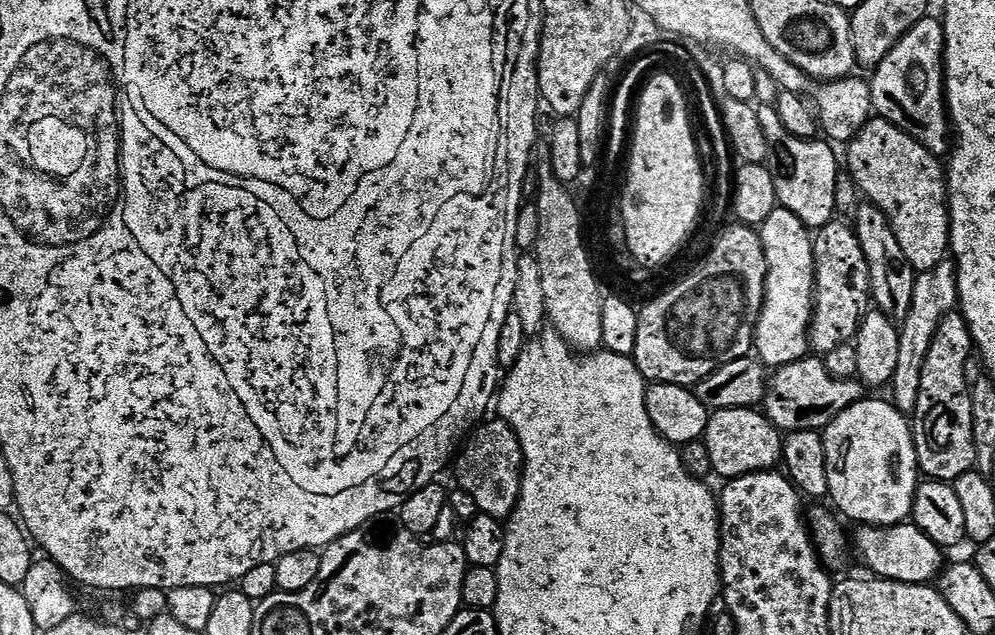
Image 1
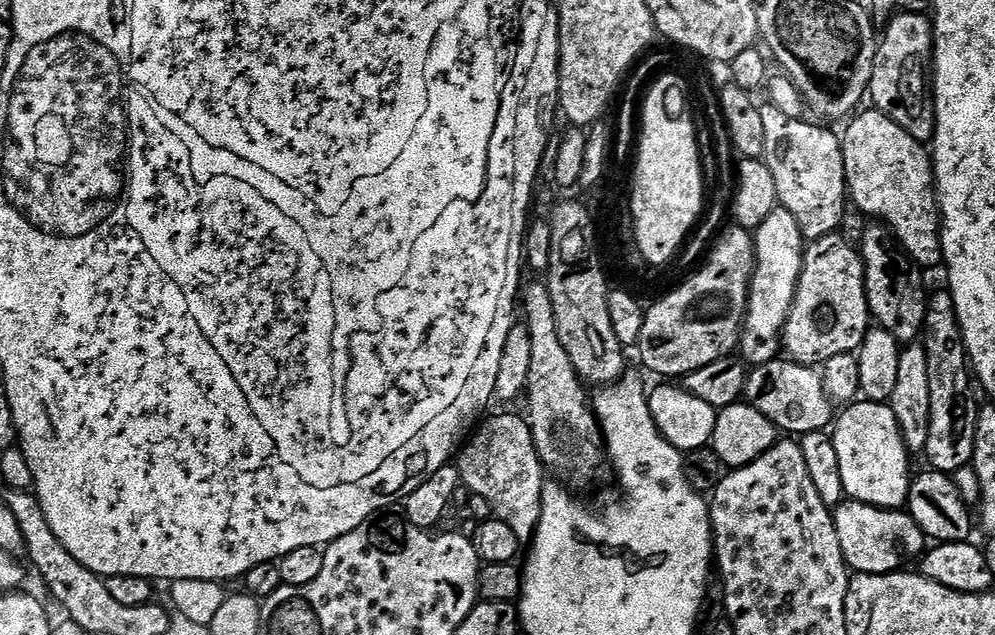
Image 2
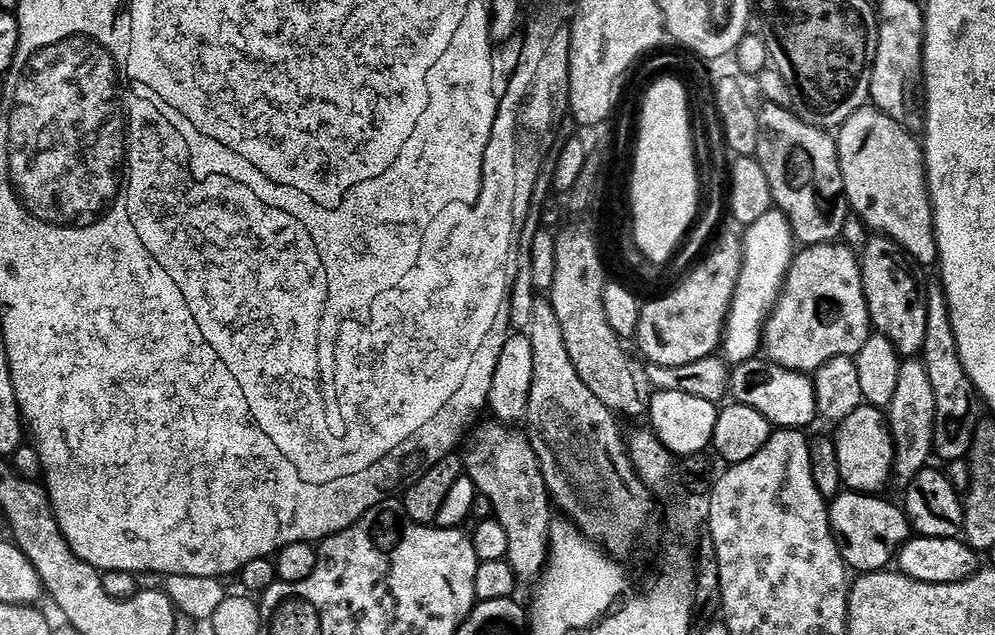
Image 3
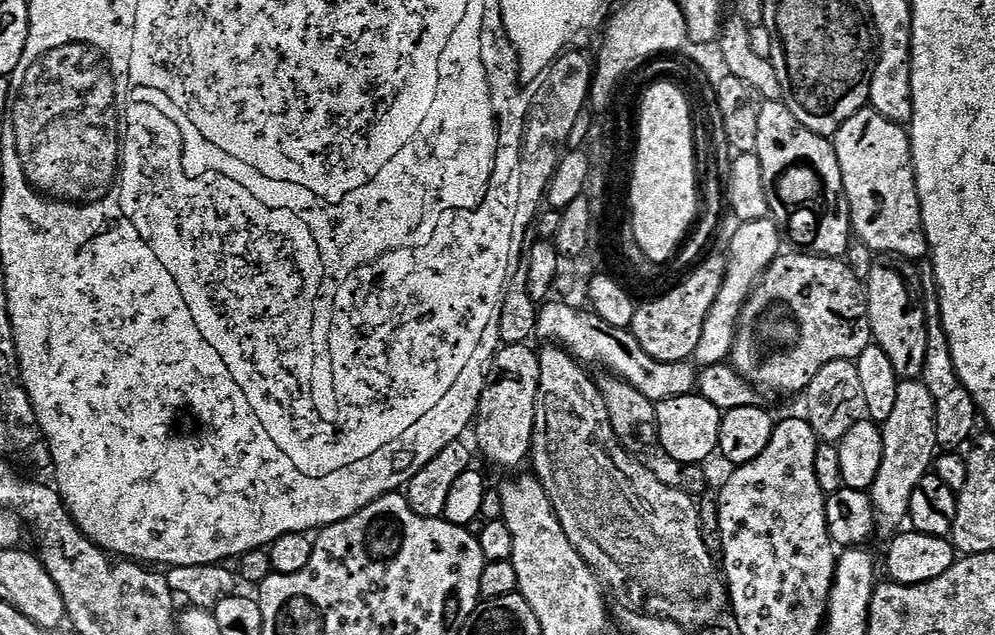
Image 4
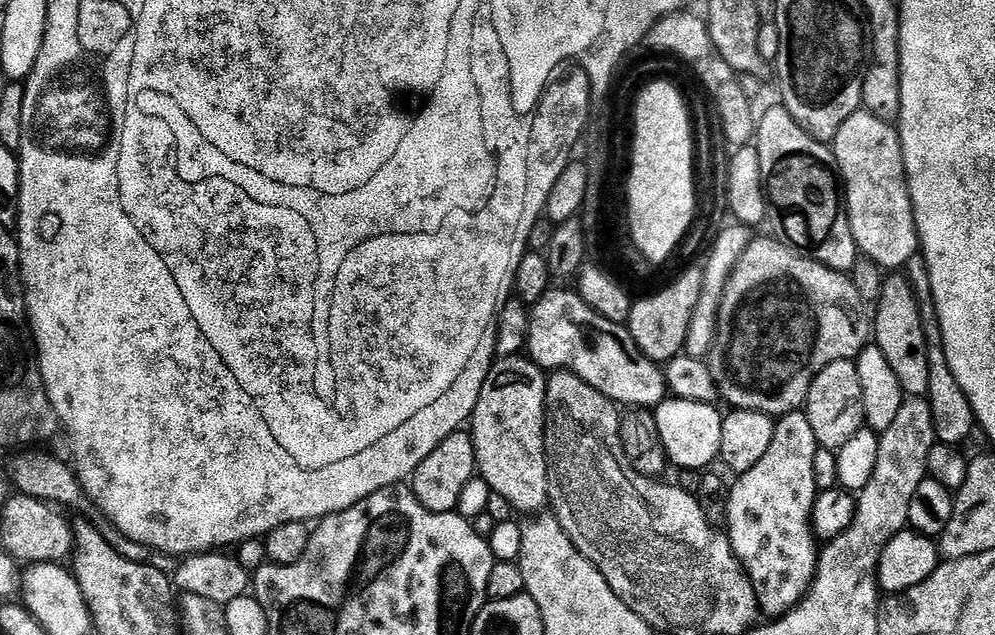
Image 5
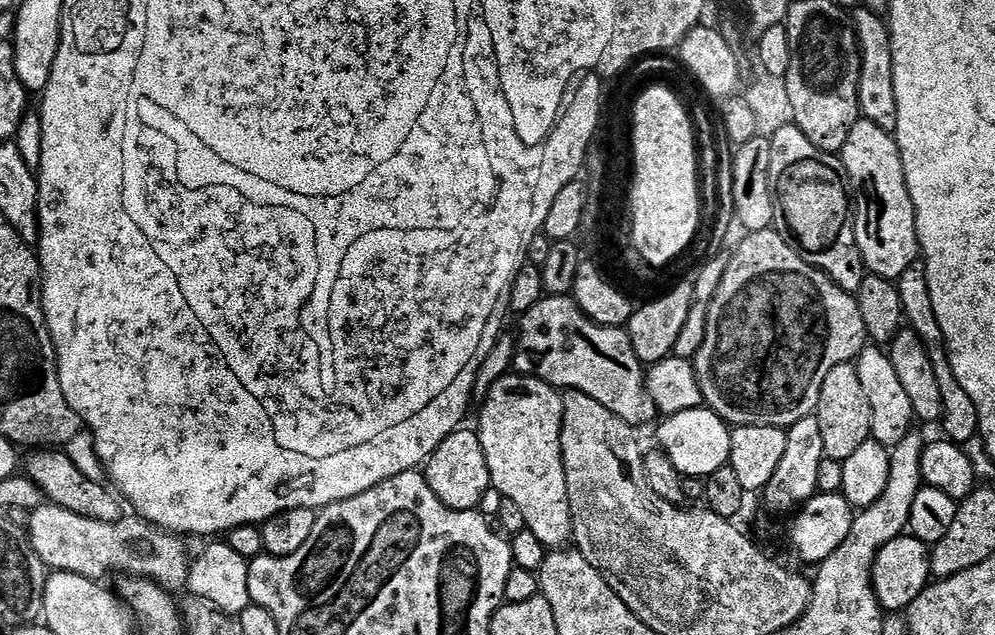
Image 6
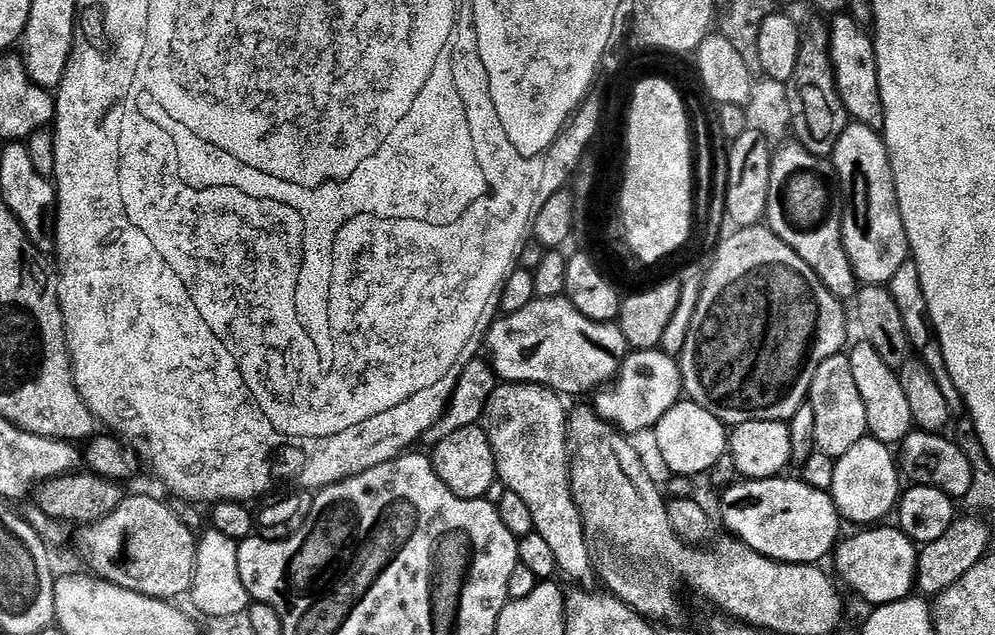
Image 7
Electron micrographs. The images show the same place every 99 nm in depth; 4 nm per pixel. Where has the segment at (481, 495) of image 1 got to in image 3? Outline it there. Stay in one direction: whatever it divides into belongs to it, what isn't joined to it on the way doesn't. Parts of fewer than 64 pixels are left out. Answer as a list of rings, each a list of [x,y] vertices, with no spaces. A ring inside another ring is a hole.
[[[498,422],[491,423],[477,423],[471,429],[467,439],[463,441],[462,448],[468,451],[466,454],[463,453],[462,456],[464,470],[476,484],[477,493],[490,498],[493,503],[494,518],[502,526],[502,530],[506,530],[506,539],[510,541],[510,550],[507,558],[508,565],[516,571],[517,577],[521,581],[532,579],[535,581],[545,571],[550,559],[550,537],[554,519],[554,504],[548,495],[548,487],[544,481],[538,458],[532,449],[531,440],[528,439],[523,431],[511,430]]]

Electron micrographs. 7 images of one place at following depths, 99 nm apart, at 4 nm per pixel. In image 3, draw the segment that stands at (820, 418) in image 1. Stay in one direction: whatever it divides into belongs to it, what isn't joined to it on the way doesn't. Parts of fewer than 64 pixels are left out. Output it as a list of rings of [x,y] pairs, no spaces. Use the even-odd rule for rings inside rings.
[[[760,358],[747,360],[731,369],[730,396],[735,403],[750,406],[750,410],[758,410],[758,414],[765,416],[769,424],[780,430],[808,430],[808,427],[818,420],[813,377],[802,372],[786,370]]]

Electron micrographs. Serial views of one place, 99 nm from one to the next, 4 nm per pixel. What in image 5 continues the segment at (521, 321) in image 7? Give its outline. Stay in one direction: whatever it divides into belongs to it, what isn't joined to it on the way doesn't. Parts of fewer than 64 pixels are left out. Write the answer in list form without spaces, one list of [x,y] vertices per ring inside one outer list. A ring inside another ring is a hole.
[[[549,290],[537,304],[531,305],[526,356],[549,373],[573,372],[582,378],[582,382],[594,386],[594,390],[617,406],[629,404],[632,410],[655,410],[669,395],[665,369],[638,350],[624,324],[615,324],[610,318],[602,318],[602,314],[595,312],[576,290]]]

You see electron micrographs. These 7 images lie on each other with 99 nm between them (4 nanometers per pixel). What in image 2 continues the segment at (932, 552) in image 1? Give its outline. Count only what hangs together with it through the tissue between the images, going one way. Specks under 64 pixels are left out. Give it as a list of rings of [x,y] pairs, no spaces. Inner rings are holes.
[[[845,499],[844,503],[835,505],[834,519],[844,560],[853,573],[865,572],[881,576],[887,572],[899,572],[907,565],[904,564],[907,560],[915,561],[923,557],[926,551],[924,532],[907,511],[879,508]]]

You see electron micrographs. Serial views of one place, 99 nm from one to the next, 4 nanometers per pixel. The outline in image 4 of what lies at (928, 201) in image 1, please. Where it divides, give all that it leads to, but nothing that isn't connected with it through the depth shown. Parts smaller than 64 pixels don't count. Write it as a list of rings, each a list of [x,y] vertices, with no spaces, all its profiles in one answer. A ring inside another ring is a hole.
[[[866,106],[836,132],[834,147],[852,215],[853,233],[873,254],[903,256],[913,262],[920,262],[923,256],[925,259],[929,255],[928,239],[916,189],[909,133]]]

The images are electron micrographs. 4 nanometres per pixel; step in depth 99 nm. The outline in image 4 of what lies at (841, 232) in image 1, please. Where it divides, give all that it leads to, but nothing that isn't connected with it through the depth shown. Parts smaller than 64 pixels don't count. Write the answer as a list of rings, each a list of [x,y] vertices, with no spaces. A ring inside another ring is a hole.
[[[799,250],[789,253],[789,256],[777,256],[748,295],[736,324],[730,363],[753,389],[803,394],[808,391],[810,382],[814,382],[814,374],[818,374],[822,366],[830,366],[830,362],[835,360],[854,362],[862,350],[873,343],[873,338],[865,285],[852,273],[845,261],[830,256],[810,256]]]

